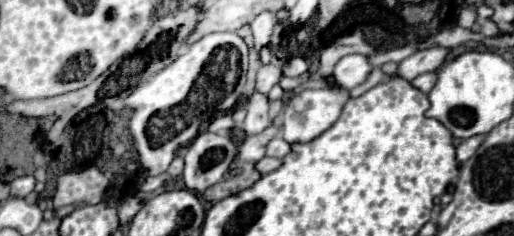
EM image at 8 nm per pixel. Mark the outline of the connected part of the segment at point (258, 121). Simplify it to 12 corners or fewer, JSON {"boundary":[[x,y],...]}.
{"boundary":[[254,90],[246,104],[244,132],[270,124],[268,94]]}

